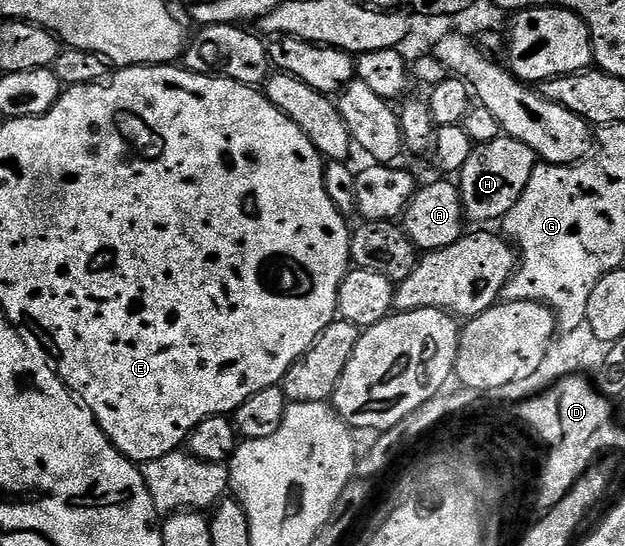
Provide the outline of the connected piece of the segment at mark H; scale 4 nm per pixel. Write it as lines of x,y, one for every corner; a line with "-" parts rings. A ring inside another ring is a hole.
501,135
485,145
476,145
470,159
461,167
458,174
460,198
464,204
464,215
469,222
499,222
518,203
522,191
526,191
526,183
530,183
530,175
538,164
538,158
526,143
518,143
518,139

